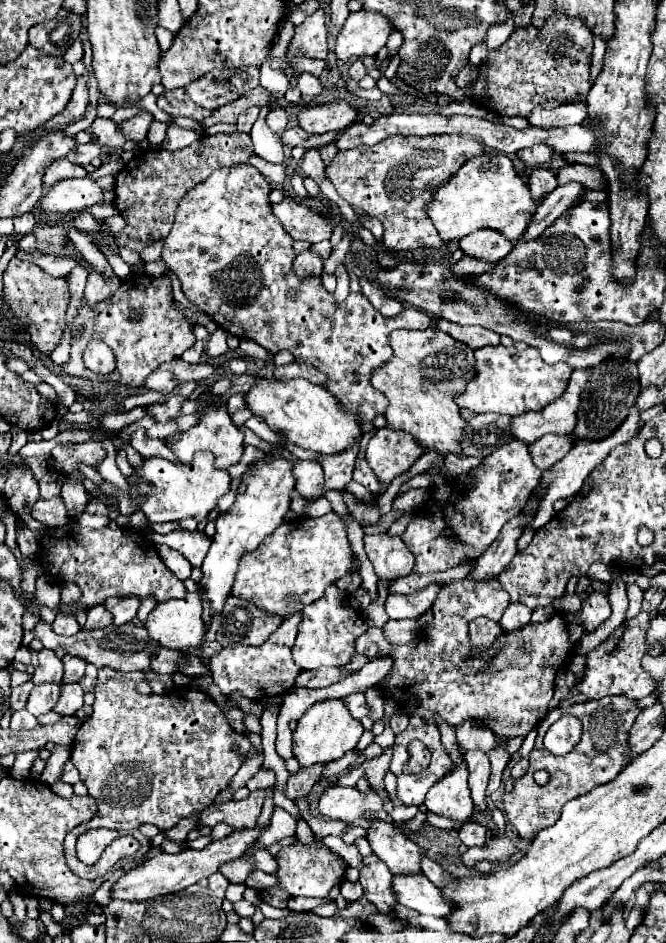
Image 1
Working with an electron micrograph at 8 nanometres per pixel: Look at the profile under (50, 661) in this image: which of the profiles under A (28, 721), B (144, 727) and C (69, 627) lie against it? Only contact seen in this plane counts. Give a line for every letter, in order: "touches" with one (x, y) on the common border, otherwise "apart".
A: apart
B: apart
C: apart

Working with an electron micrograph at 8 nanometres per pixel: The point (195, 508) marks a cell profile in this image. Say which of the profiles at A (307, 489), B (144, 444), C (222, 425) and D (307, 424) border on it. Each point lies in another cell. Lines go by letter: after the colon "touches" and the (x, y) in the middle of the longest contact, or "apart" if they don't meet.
A: apart
B: touches (162, 458)
C: touches (204, 451)
D: apart

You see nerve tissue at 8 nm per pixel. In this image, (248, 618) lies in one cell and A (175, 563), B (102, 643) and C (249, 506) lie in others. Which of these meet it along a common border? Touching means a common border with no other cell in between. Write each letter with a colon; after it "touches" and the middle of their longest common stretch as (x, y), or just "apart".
A: apart
B: apart
C: touches (225, 601)

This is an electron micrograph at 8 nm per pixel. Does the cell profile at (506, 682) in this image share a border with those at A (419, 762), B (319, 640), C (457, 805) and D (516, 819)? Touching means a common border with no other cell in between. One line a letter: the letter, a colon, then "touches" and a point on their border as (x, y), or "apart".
A: touches (408, 757)
B: touches (357, 638)
C: touches (436, 782)
D: touches (542, 719)

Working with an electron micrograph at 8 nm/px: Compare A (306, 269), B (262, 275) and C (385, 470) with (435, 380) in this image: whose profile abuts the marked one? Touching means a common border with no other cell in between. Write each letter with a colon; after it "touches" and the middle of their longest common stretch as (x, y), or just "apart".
A: apart
B: touches (390, 359)
C: touches (410, 434)

